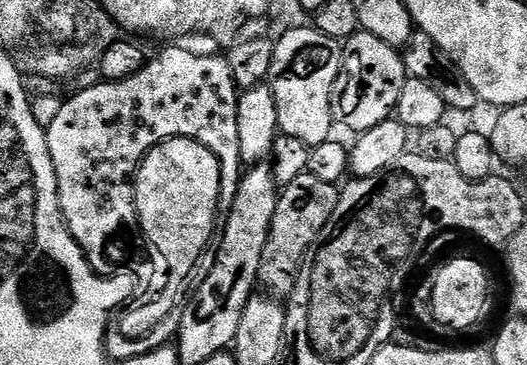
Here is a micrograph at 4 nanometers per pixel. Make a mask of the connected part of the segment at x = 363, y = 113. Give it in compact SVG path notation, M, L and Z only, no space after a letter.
M360 32L346 39L342 47L343 63L331 93L331 117L358 136L369 128L377 128L377 124L388 121L396 113L408 79L407 69L402 53L377 40L377 36Z

